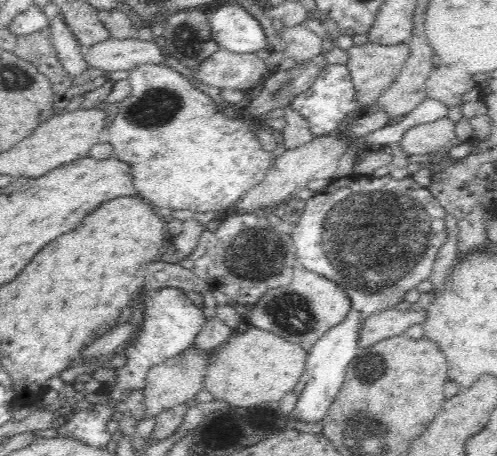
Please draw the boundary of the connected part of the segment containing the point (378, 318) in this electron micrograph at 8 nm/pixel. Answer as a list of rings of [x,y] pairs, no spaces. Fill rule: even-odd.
[[[392,308],[375,312],[364,320],[357,348],[366,350],[381,340],[405,335],[414,324],[423,325],[426,317],[426,308],[420,311]]]

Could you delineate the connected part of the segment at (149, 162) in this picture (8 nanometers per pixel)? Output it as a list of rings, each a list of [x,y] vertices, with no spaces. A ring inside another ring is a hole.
[[[139,64],[129,70],[128,79],[132,87],[128,97],[118,102],[117,114],[112,124],[106,128],[105,140],[107,140],[114,149],[115,156],[130,165],[133,176],[133,185],[140,197],[146,202],[152,202],[152,206],[158,206],[157,210],[162,208],[170,208],[174,211],[190,210],[194,213],[206,213],[220,211],[234,205],[240,197],[249,192],[261,180],[264,180],[268,169],[272,166],[277,152],[270,152],[262,149],[260,140],[256,137],[256,129],[250,129],[240,118],[229,118],[223,115],[220,107],[212,98],[206,95],[200,89],[195,88],[193,83],[184,75],[173,70],[171,67],[160,64]]]

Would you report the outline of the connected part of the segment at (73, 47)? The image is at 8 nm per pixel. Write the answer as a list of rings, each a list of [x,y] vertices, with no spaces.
[[[61,13],[50,19],[49,27],[52,31],[51,39],[62,68],[72,76],[80,76],[89,67],[84,60],[87,49],[78,42],[74,33],[67,27]]]

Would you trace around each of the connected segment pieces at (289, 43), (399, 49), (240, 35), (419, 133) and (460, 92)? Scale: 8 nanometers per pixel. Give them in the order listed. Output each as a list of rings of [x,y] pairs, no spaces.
[[[306,20],[288,28],[282,28],[282,39],[285,42],[285,54],[294,58],[297,64],[304,64],[310,58],[322,52],[322,38],[304,27]]]
[[[370,41],[364,45],[352,45],[352,48],[348,50],[346,66],[354,81],[360,106],[369,109],[375,108],[379,96],[382,96],[382,93],[388,90],[390,84],[396,80],[409,56],[410,45],[406,43],[388,46]]]
[[[233,1],[209,15],[212,38],[219,48],[244,55],[266,47],[267,36],[259,20]]]
[[[446,116],[428,124],[412,126],[398,144],[408,156],[438,152],[449,147],[450,140],[456,138],[454,128],[455,122]]]
[[[456,63],[456,66],[434,66],[426,80],[426,96],[446,103],[448,108],[460,107],[463,104],[460,98],[476,84],[473,75],[460,63]]]

